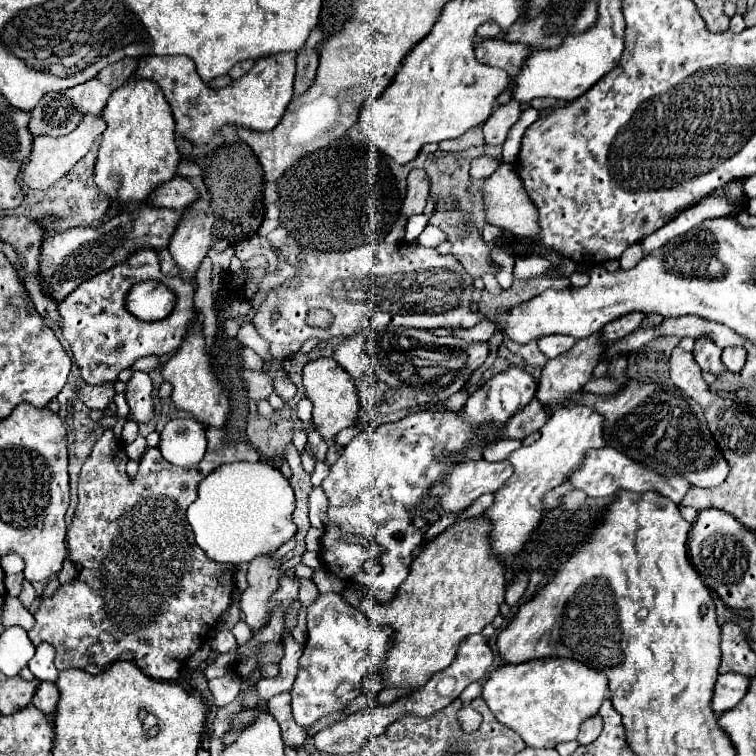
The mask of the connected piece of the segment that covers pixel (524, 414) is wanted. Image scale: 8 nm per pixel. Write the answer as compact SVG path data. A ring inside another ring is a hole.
M535 398L529 406L525 406L525 410L519 410L509 420L509 426L505 426L505 438L523 440L525 436L537 432L547 420L549 420L549 416L545 414L545 410L541 410L541 404Z

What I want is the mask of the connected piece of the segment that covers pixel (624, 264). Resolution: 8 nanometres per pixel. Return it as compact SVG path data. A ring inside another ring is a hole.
M631 244L629 250L623 252L623 256L619 258L619 264L621 268L633 268L637 266L637 262L643 258L643 252L641 252L641 246L639 244Z

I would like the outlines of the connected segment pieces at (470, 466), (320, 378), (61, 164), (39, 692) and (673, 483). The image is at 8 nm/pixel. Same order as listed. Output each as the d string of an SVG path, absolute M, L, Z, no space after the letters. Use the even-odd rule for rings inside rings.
M471 460L471 462L461 462L453 468L451 474L447 474L447 478L443 482L439 482L437 486L433 486L433 496L439 496L441 498L441 504L437 508L437 514L439 516L445 516L445 514L451 514L451 512L459 512L463 508L467 508L475 498L479 498L481 494L485 492L499 492L507 480L513 476L513 466L509 460L503 460L503 462L487 462L487 460Z
M317 358L317 360L311 360L303 368L303 386L305 386L305 394L313 402L313 424L315 424L315 428L321 432L321 436L329 444L333 444L335 434L343 428L353 426L357 420L359 396L357 396L357 388L355 388L353 378L333 358Z
M85 114L85 118L81 120L81 124L77 126L77 130L73 130L71 134L65 134L63 138L35 138L33 142L33 150L29 156L29 162L23 170L23 182L29 188L49 188L51 184L55 184L59 178L63 178L65 174L69 174L69 170L91 150L93 142L97 136L101 136L105 130L105 122L103 118L93 118L91 114Z
M41 682L35 690L35 696L33 696L33 706L39 708L43 714L53 714L55 712L55 706L57 706L57 700L59 700L59 690L53 682Z
M605 446L605 448L599 448L599 450L589 450L585 460L579 464L577 470L571 472L571 476L565 482L573 484L573 488L577 488L577 490L583 490L591 498L607 498L621 488L631 490L631 492L657 490L659 494L671 498L675 504L679 504L679 500L689 490L689 484L683 478L675 478L675 476L673 478L657 478L657 474L653 470L629 460L625 454L619 454L611 446Z

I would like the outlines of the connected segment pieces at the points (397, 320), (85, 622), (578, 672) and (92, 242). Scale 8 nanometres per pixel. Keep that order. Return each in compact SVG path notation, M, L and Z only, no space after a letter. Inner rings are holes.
M367 244L347 252L319 254L309 256L307 264L297 272L301 280L299 288L271 292L267 300L257 310L253 324L257 332L271 342L271 354L275 358L285 358L293 352L299 352L303 342L309 338L327 340L333 336L349 336L353 330L361 328L383 328L383 326L413 326L413 328L473 328L483 322L487 316L473 308L473 278L465 272L461 262L451 254L439 254L435 248L423 246L401 246L401 244ZM315 308L329 310L335 318L329 330L313 328L307 324L307 314ZM279 312L279 318L273 322L271 314Z
M213 428L213 430L207 430L207 452L203 456L203 460L195 466L189 466L189 468L179 468L171 462L167 462L163 456L161 456L161 450L159 448L147 448L147 452L143 454L141 458L141 466L139 466L139 476L135 482L131 482L127 478L127 472L125 472L125 464L127 464L127 458L125 458L125 450L119 442L115 442L113 438L113 432L111 430L105 430L105 434L97 440L97 444L93 446L93 452L89 454L89 458L85 460L83 468L81 468L81 476L79 476L79 504L77 504L77 510L75 510L75 516L73 516L73 524L67 532L67 548L69 548L69 560L73 564L79 566L79 574L73 582L61 586L53 598L43 598L41 600L41 606L39 610L35 612L35 626L29 630L29 638L31 642L37 646L41 642L47 642L47 644L53 644L55 650L57 650L57 668L59 670L67 670L69 666L71 668L85 668L87 664L97 664L99 668L109 668L113 662L117 662L117 658L123 654L123 652L135 652L135 660L137 660L137 666L151 678L155 680L163 680L163 682L175 682L179 678L179 670L183 668L185 660L189 656L193 656L203 640L205 640L205 634L211 626L211 622L217 622L221 618L221 614L229 608L231 604L231 594L233 594L233 566L217 566L217 562L209 562L209 558L205 558L205 554L201 552L201 548L195 544L195 538L193 538L193 532L189 530L189 524L185 522L185 510L187 506L195 500L197 496L197 486L199 482L209 474L213 472L217 466L221 464L227 464L227 462L237 462L237 460L249 460L249 462L255 462L259 460L257 456L257 450L251 450L249 442L229 442L223 434L223 430L219 428Z
M535 658L521 664L503 664L493 670L489 680L483 686L483 698L495 718L507 728L515 730L527 746L533 748L555 748L561 742L575 740L579 734L579 726L599 714L603 700L607 698L607 676L585 664L569 658Z
M149 206L149 210L137 210L137 214L119 212L117 216L105 220L97 230L89 230L89 228L65 230L63 234L57 234L57 236L47 238L43 242L39 274L49 282L53 300L61 302L79 284L83 284L85 280L89 280L89 278L93 278L93 276L117 266L117 264L121 264L123 260L127 260L137 250L143 250L143 248L153 248L153 250L167 248L173 232L179 226L179 222L181 222L181 214L177 210L151 208ZM155 220L165 220L167 222L165 232L161 236L151 234L151 224Z

